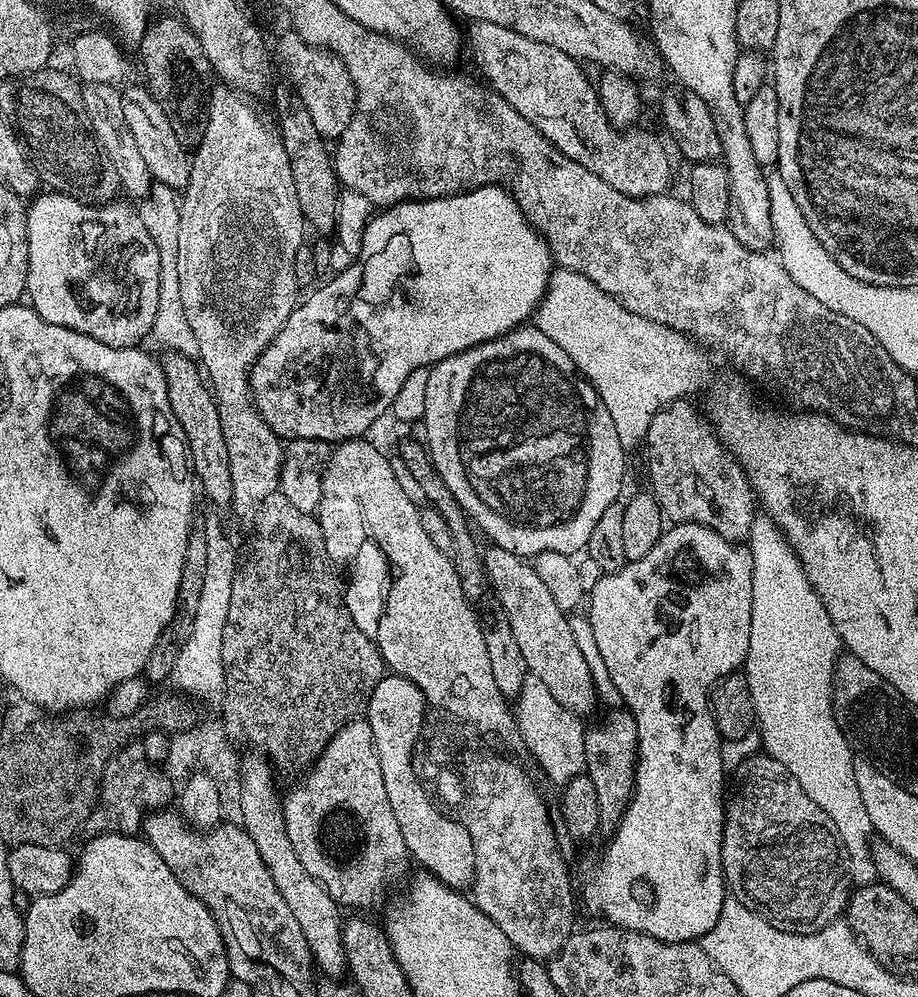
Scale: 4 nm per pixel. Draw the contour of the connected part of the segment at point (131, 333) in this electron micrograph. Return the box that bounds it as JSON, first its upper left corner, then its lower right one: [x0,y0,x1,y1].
[26,190,160,348]

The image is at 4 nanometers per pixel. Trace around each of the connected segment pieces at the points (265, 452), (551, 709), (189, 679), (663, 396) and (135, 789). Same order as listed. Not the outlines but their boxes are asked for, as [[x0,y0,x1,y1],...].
[[178,86,306,517],[514,674,585,786],[170,524,238,697],[534,267,712,450],[86,742,174,834]]

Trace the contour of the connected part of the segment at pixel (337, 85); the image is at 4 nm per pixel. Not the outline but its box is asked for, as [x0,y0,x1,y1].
[274,30,356,138]

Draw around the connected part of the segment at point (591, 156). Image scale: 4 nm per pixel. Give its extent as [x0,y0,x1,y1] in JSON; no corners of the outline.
[466,20,672,198]

